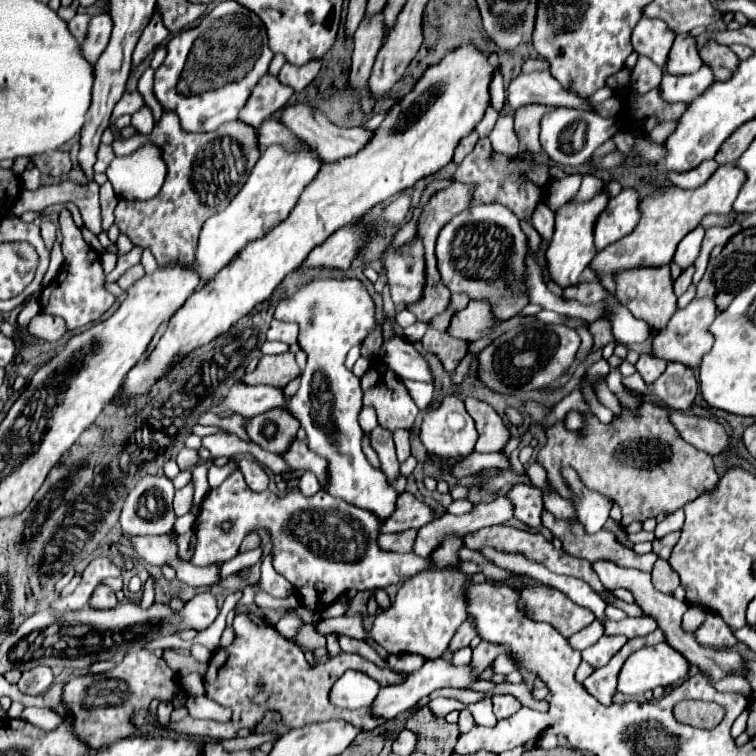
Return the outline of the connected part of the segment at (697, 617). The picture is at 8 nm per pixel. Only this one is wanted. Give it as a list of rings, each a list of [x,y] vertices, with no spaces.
[[[688,607],[688,611],[684,613],[684,619],[682,619],[682,629],[684,631],[694,631],[694,627],[698,627],[698,623],[702,623],[704,619],[704,613],[694,609],[694,607]]]

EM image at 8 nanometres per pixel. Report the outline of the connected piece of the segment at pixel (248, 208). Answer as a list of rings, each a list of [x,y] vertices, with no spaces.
[[[282,145],[266,147],[260,161],[252,169],[246,185],[240,189],[240,193],[230,201],[230,205],[222,213],[212,215],[202,225],[196,259],[194,259],[194,271],[200,275],[202,285],[212,281],[216,273],[242,251],[242,247],[264,237],[278,223],[282,223],[298,203],[298,197],[302,195],[304,187],[316,177],[318,169],[320,169],[320,161],[314,149],[286,151]]]

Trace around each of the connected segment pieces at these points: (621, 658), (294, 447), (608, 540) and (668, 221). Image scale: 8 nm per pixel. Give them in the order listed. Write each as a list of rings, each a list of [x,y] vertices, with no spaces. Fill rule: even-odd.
[[[656,629],[652,631],[650,635],[644,635],[644,637],[634,637],[634,639],[628,639],[626,645],[610,659],[608,665],[596,669],[586,681],[584,681],[584,687],[604,705],[610,705],[612,703],[612,697],[616,693],[616,687],[618,687],[618,675],[620,675],[620,669],[622,665],[626,663],[626,659],[642,649],[642,647],[648,647],[648,645],[656,645],[660,641],[666,641],[666,635],[662,629]]]
[[[294,441],[286,453],[280,453],[280,457],[286,461],[288,467],[292,467],[294,471],[314,471],[320,479],[320,485],[326,487],[328,479],[326,479],[326,461],[320,459],[318,455],[314,455],[308,447],[306,447],[306,441]]]
[[[544,511],[544,515],[542,515],[542,525],[548,527],[548,529],[562,541],[562,549],[564,549],[568,555],[572,555],[572,557],[582,557],[582,559],[586,559],[586,561],[590,561],[590,563],[594,563],[594,561],[598,561],[598,559],[606,559],[606,561],[616,563],[618,567],[632,567],[632,569],[640,569],[640,571],[650,573],[652,567],[654,567],[654,563],[656,563],[656,559],[658,559],[656,553],[638,555],[638,553],[634,553],[632,549],[620,545],[618,539],[614,537],[614,533],[610,533],[610,531],[604,531],[604,529],[602,529],[602,531],[590,535],[590,533],[584,531],[584,527],[582,527],[580,523],[556,519],[556,517],[554,517],[552,513],[548,513],[548,511]]]
[[[720,165],[718,171],[696,189],[680,189],[676,185],[666,185],[654,195],[648,195],[640,203],[640,221],[634,231],[616,243],[608,245],[606,249],[598,251],[590,263],[590,269],[600,279],[602,287],[608,293],[616,291],[616,275],[622,271],[638,269],[638,267],[656,267],[656,265],[670,265],[678,243],[686,231],[692,231],[700,225],[702,217],[708,213],[730,213],[732,203],[744,183],[744,173],[734,165]]]

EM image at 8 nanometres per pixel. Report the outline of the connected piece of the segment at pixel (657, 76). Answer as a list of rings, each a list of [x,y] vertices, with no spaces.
[[[638,57],[638,63],[632,71],[632,87],[638,93],[646,93],[646,91],[658,87],[658,83],[662,81],[662,75],[664,75],[664,71],[656,63],[652,63],[646,57]]]

